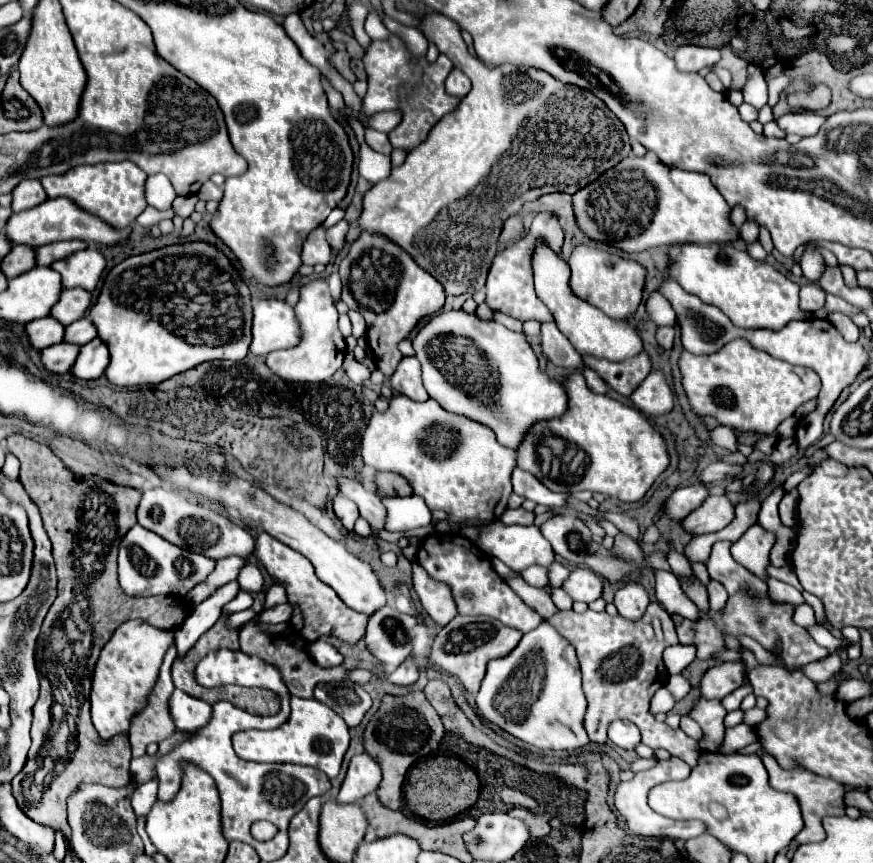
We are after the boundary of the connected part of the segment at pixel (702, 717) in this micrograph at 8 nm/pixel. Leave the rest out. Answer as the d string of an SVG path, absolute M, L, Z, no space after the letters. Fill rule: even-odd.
M699 698L693 706L693 710L689 712L689 718L693 718L705 732L705 738L701 740L701 748L703 750L717 750L719 742L723 740L723 718L725 718L727 710L723 708L721 700L707 700L707 698Z

